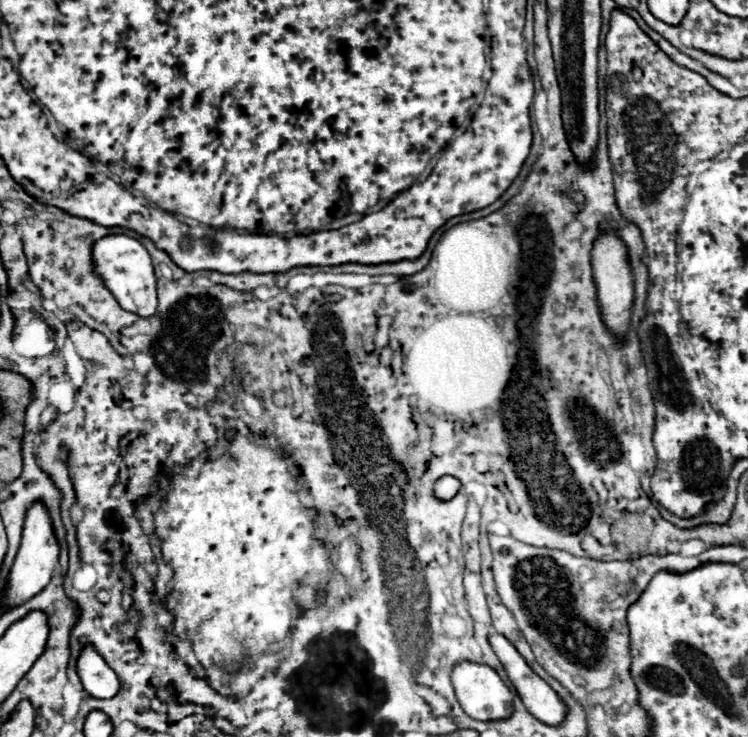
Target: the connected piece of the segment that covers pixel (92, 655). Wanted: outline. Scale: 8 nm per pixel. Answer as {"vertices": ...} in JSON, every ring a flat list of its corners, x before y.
{"vertices":[[90,643,82,645,80,657,76,663,76,671,78,671,82,685,86,685,86,691,92,697,110,699,118,693,120,683,118,683,116,673,110,669,104,657]]}

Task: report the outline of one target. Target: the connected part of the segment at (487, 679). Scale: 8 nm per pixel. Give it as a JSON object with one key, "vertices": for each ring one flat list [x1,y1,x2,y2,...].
{"vertices":[[458,663,452,671,452,685,458,697,458,703,476,721,500,721,508,719,512,715,512,693,504,685,504,681,498,677,498,673,488,665,478,663]]}

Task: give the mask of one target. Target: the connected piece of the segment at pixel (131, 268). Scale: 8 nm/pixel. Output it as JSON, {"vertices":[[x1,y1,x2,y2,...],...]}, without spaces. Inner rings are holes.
{"vertices":[[116,233,106,235,96,245,92,245,92,265,96,265,96,273,104,281,106,289,114,295,124,311,138,313,140,317,150,317,156,313,156,277,152,269,152,261,148,251,134,237]]}

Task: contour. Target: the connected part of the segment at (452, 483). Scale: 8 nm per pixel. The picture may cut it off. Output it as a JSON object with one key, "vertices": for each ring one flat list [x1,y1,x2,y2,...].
{"vertices":[[452,475,440,477,440,479,436,481,436,485,434,485,436,497,438,497,438,499,444,499,444,501,452,499,452,497,458,493,458,489,460,489,460,481,458,481,456,477,452,477]]}

